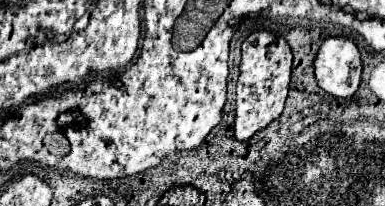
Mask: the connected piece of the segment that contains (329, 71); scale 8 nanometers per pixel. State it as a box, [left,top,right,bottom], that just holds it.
[315,37,361,99]

